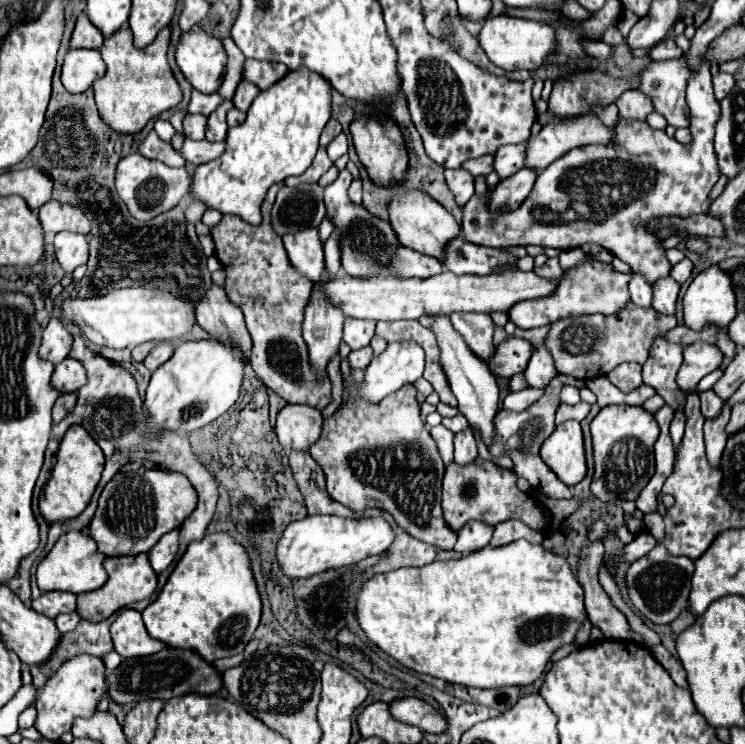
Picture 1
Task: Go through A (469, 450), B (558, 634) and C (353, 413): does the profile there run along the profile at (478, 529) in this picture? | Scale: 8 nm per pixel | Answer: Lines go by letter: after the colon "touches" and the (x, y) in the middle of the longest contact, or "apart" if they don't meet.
A: apart
B: touches (474, 551)
C: touches (455, 541)

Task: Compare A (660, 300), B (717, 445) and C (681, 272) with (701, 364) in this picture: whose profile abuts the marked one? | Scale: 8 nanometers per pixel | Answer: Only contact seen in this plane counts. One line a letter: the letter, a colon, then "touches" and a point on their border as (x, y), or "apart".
A: apart
B: apart
C: apart

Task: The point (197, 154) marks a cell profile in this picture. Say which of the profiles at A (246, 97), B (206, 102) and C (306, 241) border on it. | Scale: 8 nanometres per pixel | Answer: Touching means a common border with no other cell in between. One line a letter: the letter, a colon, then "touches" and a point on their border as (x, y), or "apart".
A: apart
B: apart
C: apart

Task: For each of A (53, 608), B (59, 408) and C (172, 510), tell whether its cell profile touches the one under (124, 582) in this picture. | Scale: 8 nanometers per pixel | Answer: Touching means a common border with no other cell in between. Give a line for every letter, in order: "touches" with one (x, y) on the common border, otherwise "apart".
A: touches (76, 602)
B: apart
C: touches (126, 554)

